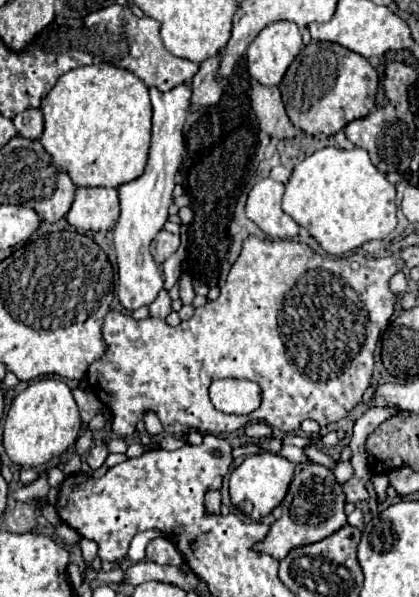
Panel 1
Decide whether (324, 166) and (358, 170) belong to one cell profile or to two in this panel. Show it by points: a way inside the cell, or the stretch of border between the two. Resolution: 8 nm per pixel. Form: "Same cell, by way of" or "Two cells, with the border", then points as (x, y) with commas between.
Same cell, by way of (341, 171)

